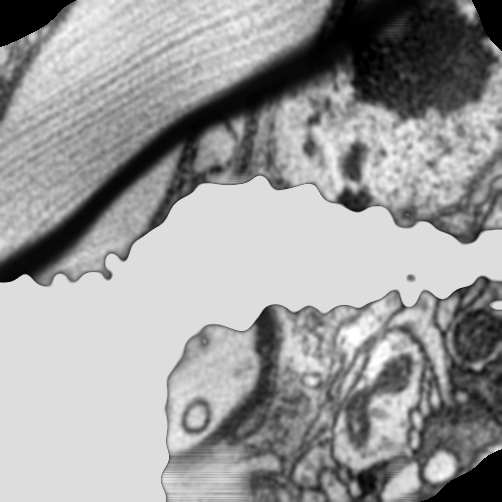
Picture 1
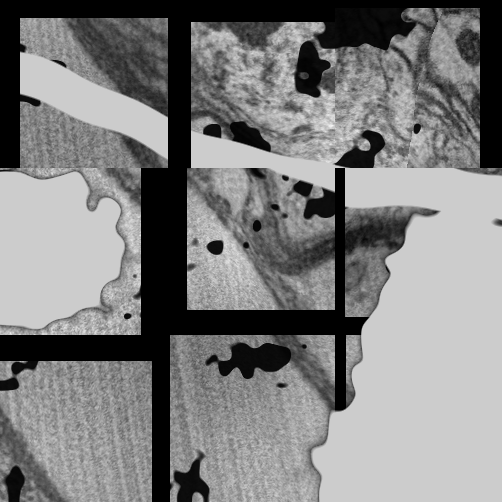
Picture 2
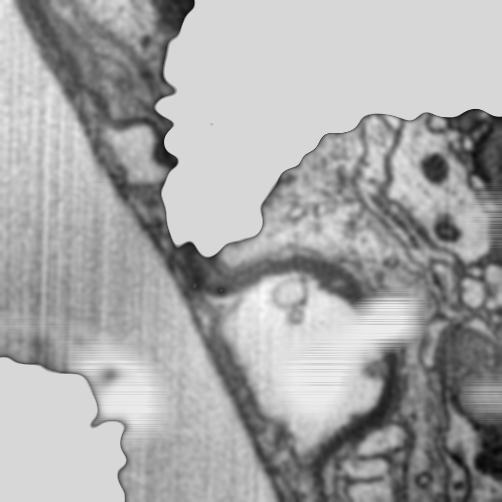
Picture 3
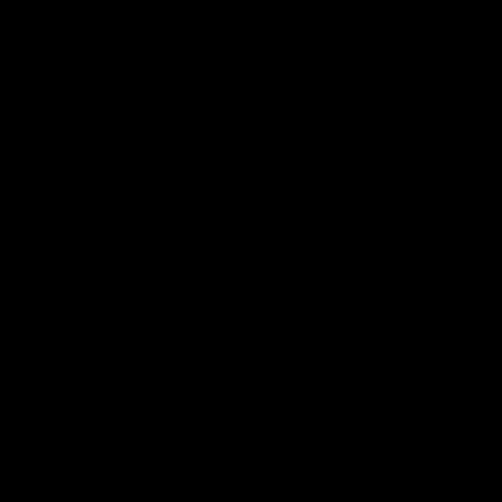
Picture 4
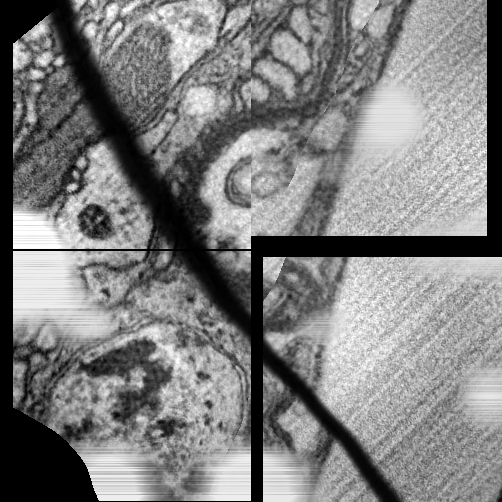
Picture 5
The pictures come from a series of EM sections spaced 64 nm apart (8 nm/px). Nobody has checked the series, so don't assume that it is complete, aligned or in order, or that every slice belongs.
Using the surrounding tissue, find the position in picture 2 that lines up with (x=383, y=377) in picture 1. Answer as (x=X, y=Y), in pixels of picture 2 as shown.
(x=471, y=64)

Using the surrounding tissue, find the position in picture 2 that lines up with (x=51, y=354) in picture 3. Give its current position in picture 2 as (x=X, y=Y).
(x=103, y=402)

